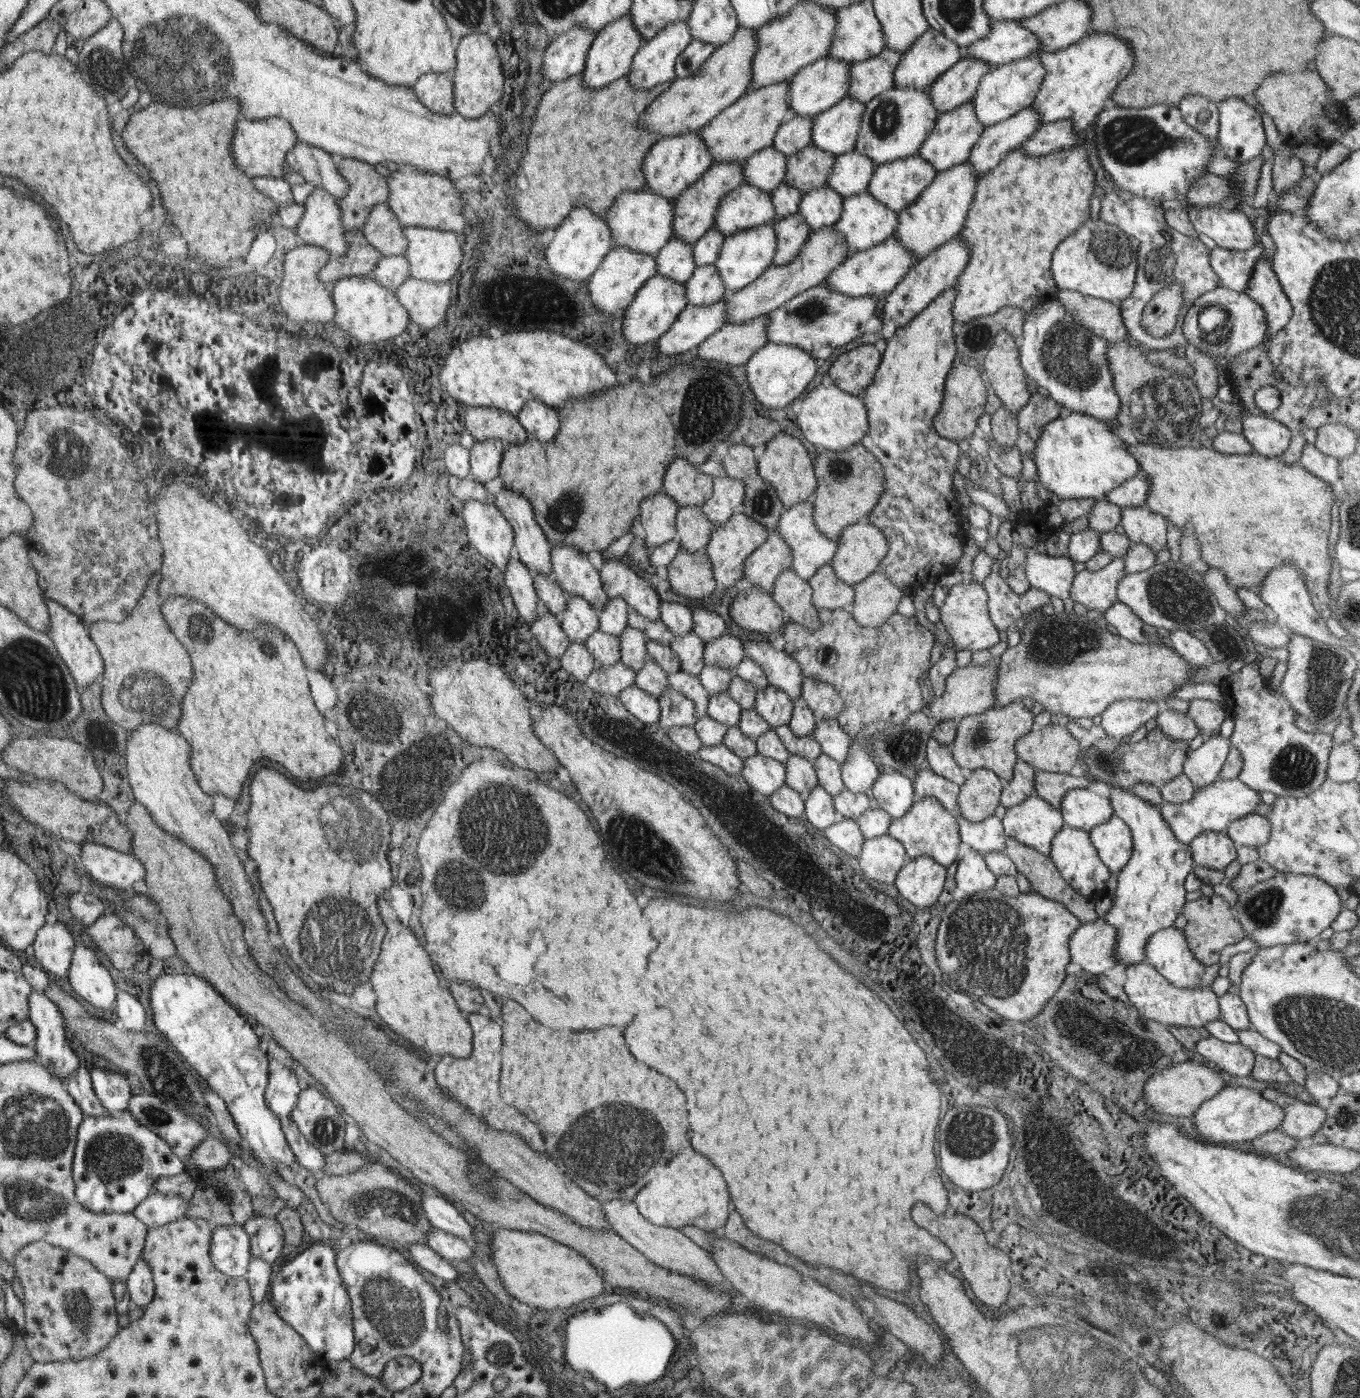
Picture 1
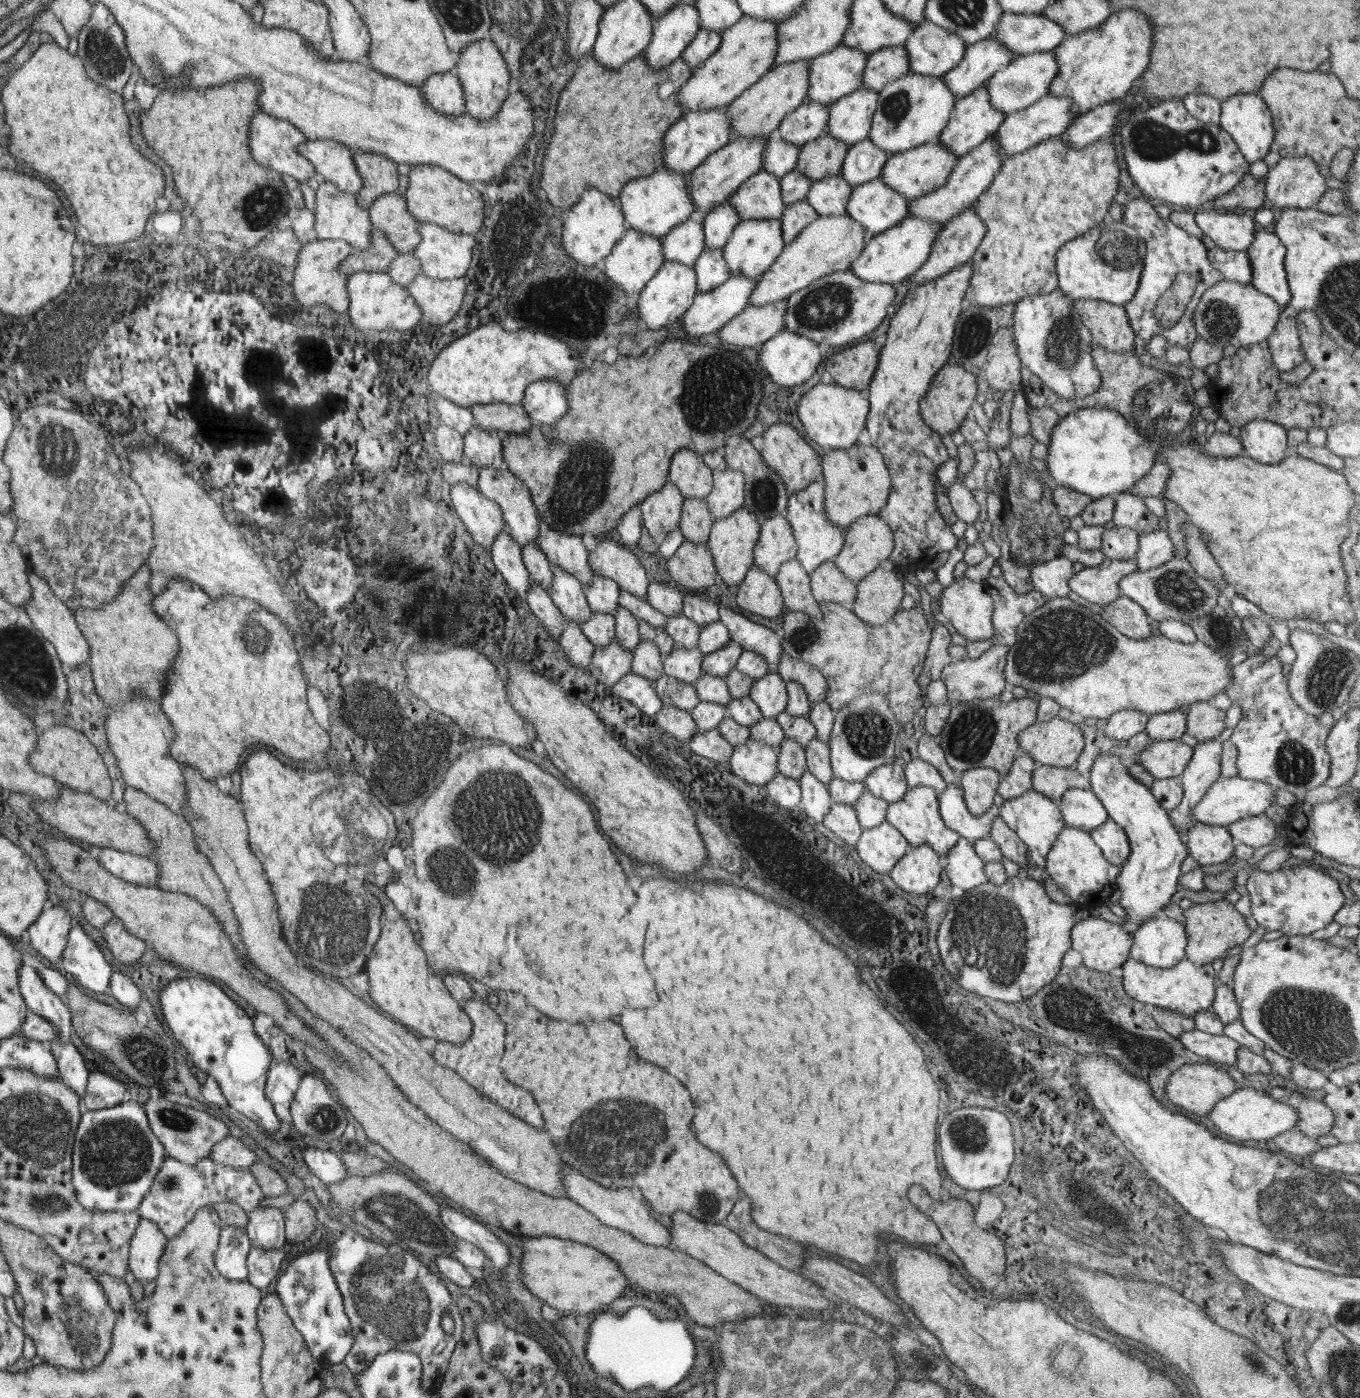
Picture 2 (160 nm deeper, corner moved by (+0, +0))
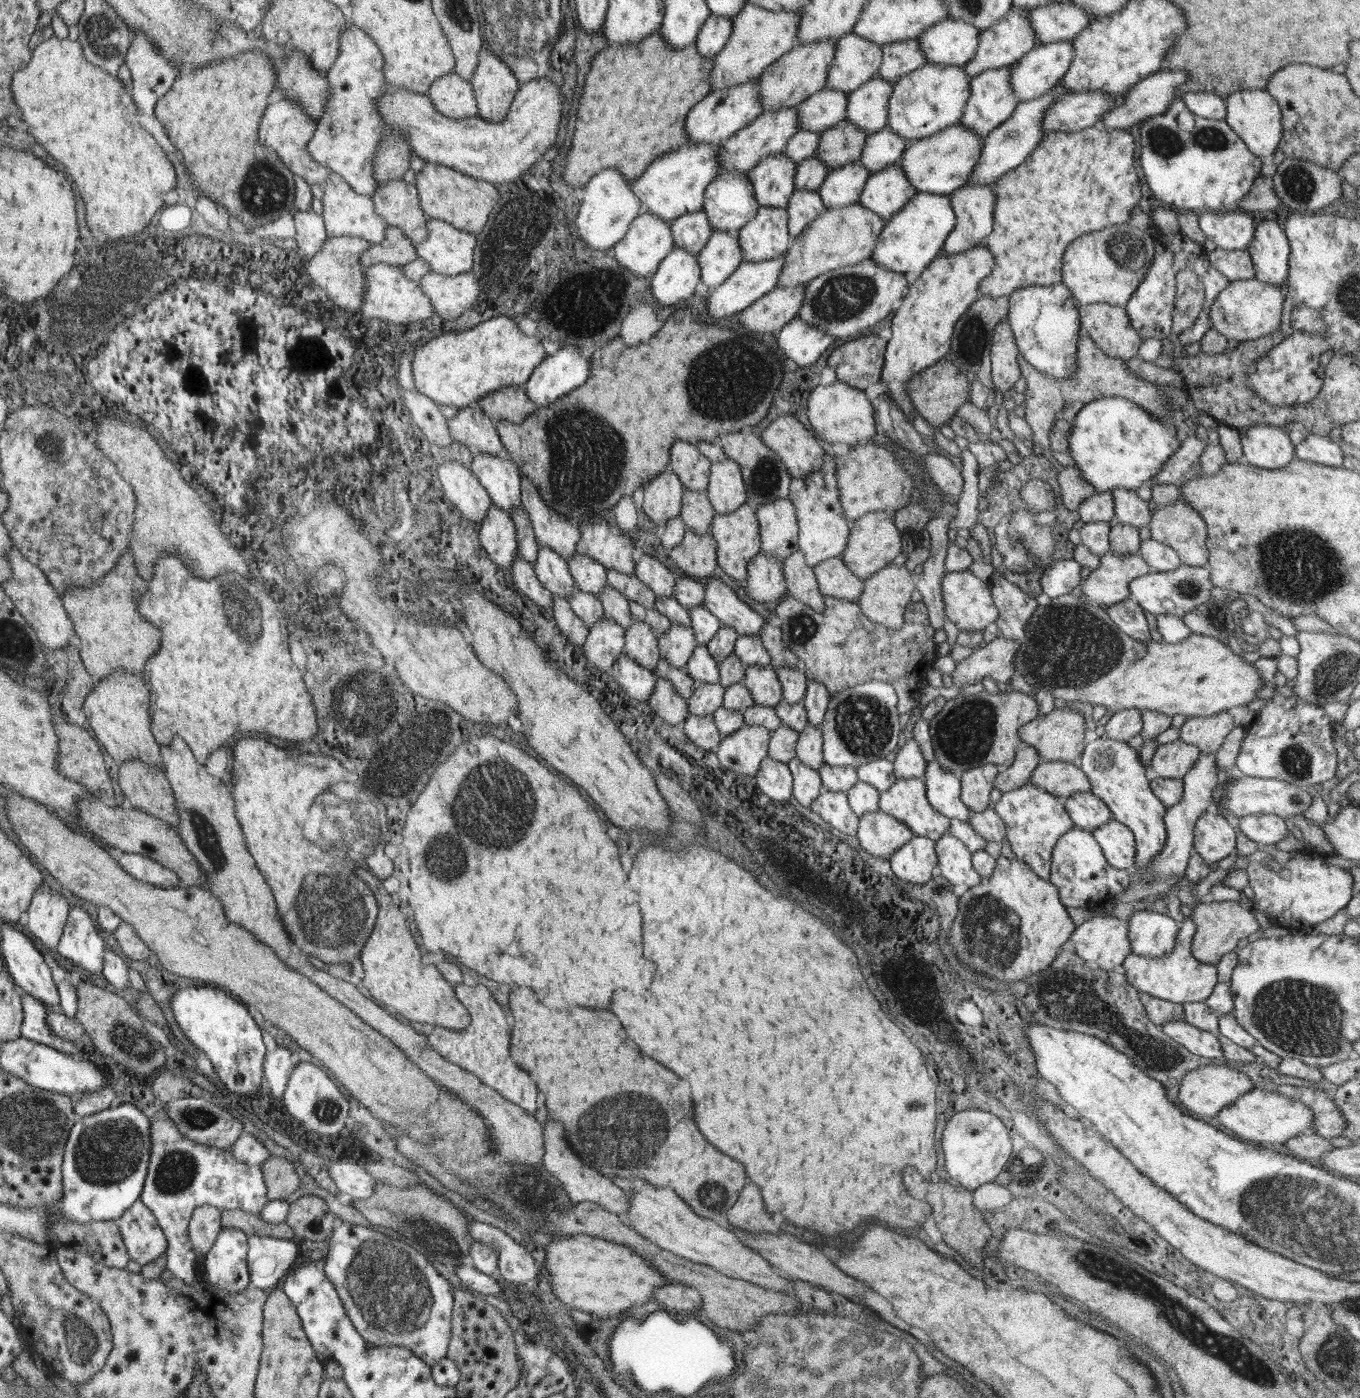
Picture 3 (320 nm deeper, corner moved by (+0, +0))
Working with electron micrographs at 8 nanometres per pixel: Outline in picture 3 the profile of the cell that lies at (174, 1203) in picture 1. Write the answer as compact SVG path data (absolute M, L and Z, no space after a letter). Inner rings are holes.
M166 1104L158 1106L155 1115L149 1118L151 1123L151 1164L147 1170L146 1184L140 1200L152 1210L159 1225L167 1235L167 1269L174 1277L180 1277L188 1287L199 1290L196 1280L195 1264L197 1254L193 1249L189 1229L192 1213L202 1205L210 1205L219 1209L240 1209L251 1213L260 1213L267 1203L267 1186L261 1165L240 1163L230 1154L230 1149L208 1147L202 1143L191 1141L181 1133L177 1124L168 1116Z

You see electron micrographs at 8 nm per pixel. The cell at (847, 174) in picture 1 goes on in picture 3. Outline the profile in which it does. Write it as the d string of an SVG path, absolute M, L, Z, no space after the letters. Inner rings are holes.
M888 126L880 132L868 135L861 158L858 161L872 173L898 162L908 147L908 140L894 134Z

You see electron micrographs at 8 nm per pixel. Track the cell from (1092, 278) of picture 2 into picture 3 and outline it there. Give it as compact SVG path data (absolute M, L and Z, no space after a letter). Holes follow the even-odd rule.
M1107 229L1080 236L1078 240L1073 240L1063 254L1062 280L1073 294L1073 297L1081 305L1091 305L1096 303L1106 303L1112 306L1125 307L1131 299L1132 294L1138 285L1145 279L1148 269L1154 256L1154 246L1152 242L1146 246L1148 248L1148 262L1144 268L1132 272L1124 270L1110 254L1108 254L1108 240L1112 238L1112 229ZM1106 250L1106 254L1104 254Z

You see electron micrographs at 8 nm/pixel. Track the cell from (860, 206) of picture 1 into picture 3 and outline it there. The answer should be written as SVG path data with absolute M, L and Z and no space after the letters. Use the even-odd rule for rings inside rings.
M896 162L868 177L858 204L888 221L917 193L916 188L910 184L910 180L901 169L900 162Z

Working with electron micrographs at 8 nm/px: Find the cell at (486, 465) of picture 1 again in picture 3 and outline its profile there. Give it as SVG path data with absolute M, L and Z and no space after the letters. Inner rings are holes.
M466 407L447 420L453 440L465 444L470 452L496 455L503 448L498 428L492 425L490 417L479 407Z

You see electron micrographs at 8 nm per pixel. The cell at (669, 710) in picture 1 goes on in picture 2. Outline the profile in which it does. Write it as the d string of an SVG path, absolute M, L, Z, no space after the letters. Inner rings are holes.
M665 673L654 682L654 687L664 705L674 705L691 712L691 708L700 702L694 686L666 676Z

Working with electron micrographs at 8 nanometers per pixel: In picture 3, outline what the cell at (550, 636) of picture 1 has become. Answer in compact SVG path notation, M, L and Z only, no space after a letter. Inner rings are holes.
M516 556L511 572L520 592L528 596L532 602L538 603L538 606L552 612L553 594L546 590L546 587L538 580L533 564L528 564L526 560Z

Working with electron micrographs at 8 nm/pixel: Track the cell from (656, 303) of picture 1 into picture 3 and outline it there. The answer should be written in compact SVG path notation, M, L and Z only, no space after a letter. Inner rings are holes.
M675 247L649 278L652 294L662 306L674 306L688 300L700 280L698 256L680 247Z

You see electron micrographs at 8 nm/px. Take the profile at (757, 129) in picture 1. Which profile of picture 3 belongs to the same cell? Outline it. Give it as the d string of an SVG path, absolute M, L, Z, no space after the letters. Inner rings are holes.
M820 39L816 42L798 44L777 62L768 66L758 83L758 94L763 102L762 114L796 107L812 94L823 90L828 79L828 67L832 65L836 55L837 41L838 39Z

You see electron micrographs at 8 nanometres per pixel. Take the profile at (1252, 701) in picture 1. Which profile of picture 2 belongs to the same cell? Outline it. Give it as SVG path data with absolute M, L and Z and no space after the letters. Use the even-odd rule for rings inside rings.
M1251 652L1251 657L1232 668L1232 683L1226 694L1244 714L1229 738L1237 746L1240 777L1285 788L1300 798L1327 780L1331 771L1326 746L1329 730L1292 698L1278 657Z

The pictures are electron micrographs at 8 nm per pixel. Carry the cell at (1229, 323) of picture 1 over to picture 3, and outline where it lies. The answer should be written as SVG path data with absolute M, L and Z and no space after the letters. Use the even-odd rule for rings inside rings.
M1256 277L1231 281L1209 308L1210 329L1214 328L1227 340L1239 342L1258 339L1280 328L1285 290L1278 285L1262 282Z

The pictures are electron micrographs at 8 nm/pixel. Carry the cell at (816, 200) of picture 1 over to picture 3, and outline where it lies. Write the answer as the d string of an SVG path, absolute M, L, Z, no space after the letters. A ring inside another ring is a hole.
M861 161L830 170L818 190L822 204L827 209L831 209L858 203L860 194L864 191L866 180L870 176L871 172Z

